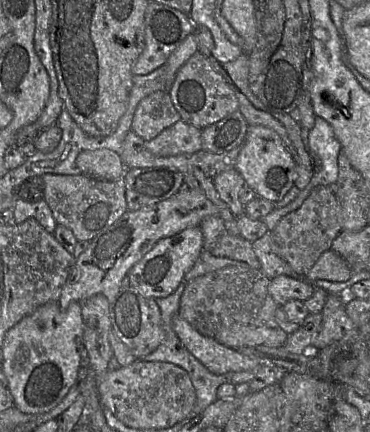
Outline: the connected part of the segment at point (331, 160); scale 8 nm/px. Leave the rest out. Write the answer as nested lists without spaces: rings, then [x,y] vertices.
[[[316,116],[315,125],[308,135],[308,151],[312,157],[312,178],[292,202],[281,208],[273,208],[262,219],[268,230],[271,231],[281,218],[298,209],[314,188],[332,186],[337,182],[338,156],[341,150],[342,146],[332,126],[323,118]]]

